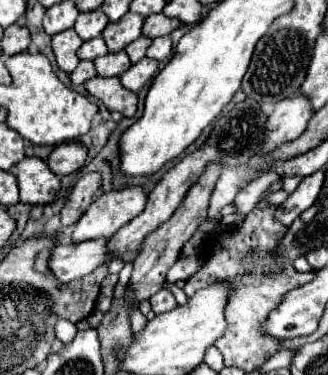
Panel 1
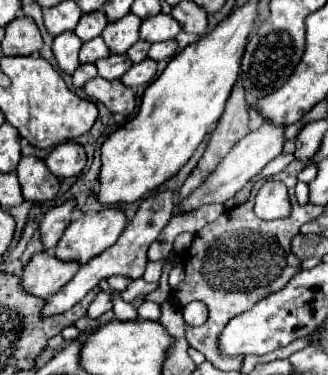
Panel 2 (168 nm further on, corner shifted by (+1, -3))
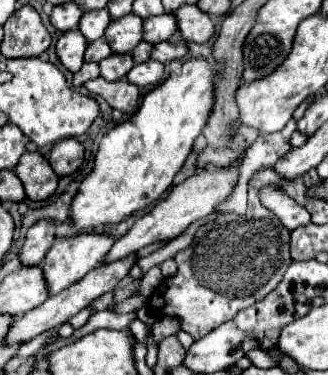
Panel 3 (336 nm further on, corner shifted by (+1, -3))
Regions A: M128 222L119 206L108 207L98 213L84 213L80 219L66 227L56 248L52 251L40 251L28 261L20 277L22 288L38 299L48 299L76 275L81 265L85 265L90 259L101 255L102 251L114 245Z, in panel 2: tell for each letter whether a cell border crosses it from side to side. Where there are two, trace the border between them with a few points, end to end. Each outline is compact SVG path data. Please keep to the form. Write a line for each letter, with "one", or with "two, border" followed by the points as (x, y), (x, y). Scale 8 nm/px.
A: two, border (52, 251), (60, 260), (74, 261), (79, 266)

